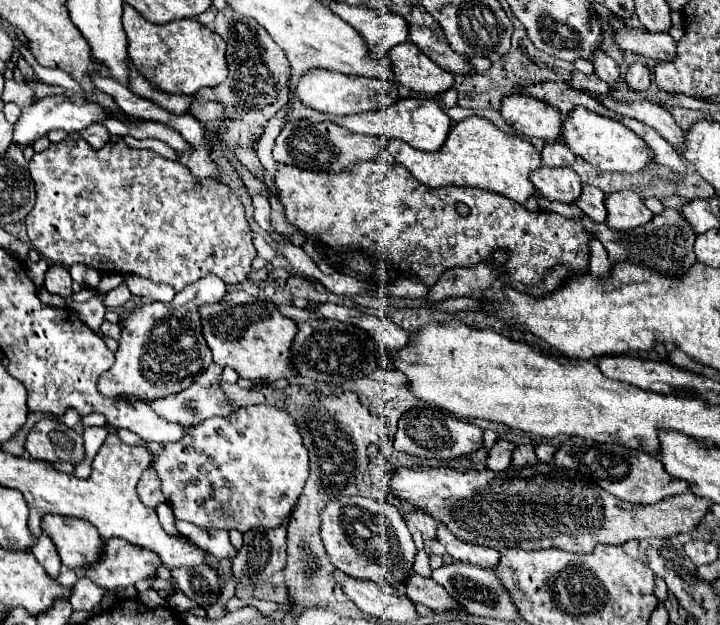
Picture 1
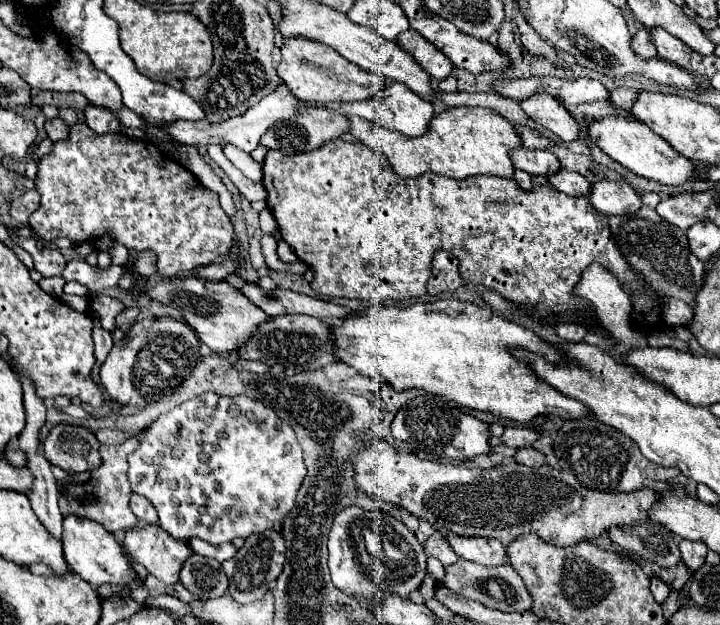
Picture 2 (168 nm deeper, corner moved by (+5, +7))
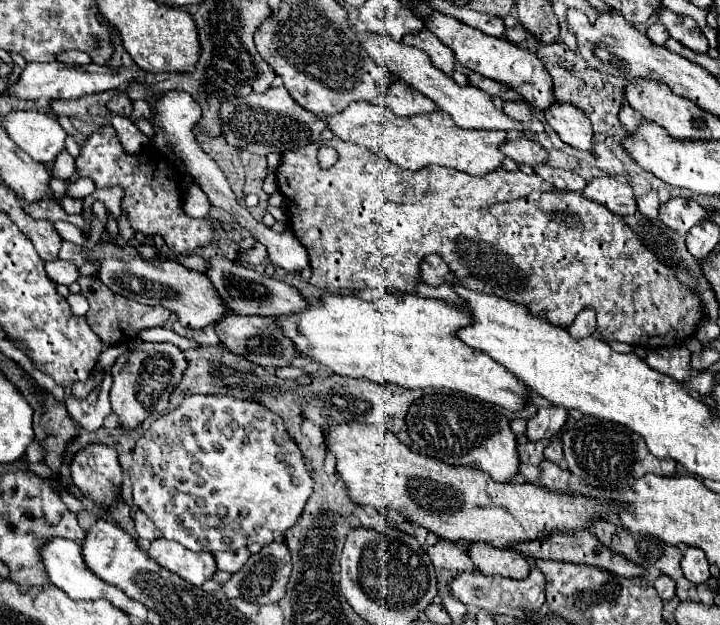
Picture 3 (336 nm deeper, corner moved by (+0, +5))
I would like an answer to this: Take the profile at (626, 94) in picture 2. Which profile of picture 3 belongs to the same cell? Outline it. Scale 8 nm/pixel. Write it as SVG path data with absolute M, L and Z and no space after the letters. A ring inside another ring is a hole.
M625 105L625 107L621 109L619 119L621 119L621 123L627 127L627 131L629 131L629 133L635 133L635 131L639 129L639 125L645 121L645 117L643 117L643 115L639 115L637 111L633 111L629 105Z

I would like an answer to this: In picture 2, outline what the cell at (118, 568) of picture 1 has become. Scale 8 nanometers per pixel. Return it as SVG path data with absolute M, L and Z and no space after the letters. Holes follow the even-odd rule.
M158 525L126 531L124 549L132 563L144 565L150 575L166 585L174 585L178 581L180 563L190 555L186 541L172 539L172 535L166 535Z

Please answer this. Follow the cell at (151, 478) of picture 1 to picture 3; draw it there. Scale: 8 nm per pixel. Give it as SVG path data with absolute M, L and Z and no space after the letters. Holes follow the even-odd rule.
M135 511L133 513L133 521L135 521L135 529L137 529L139 539L151 543L151 541L155 541L155 539L161 537L161 531L153 525L153 521L149 521L149 517L145 517L145 513Z

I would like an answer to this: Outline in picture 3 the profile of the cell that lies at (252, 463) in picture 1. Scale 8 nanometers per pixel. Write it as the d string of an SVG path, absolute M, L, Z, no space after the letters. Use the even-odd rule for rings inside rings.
M189 395L183 399L183 403L169 411L167 415L161 415L155 423L149 425L145 435L137 441L133 449L133 465L129 467L129 479L133 483L133 501L135 505L161 529L163 537L169 541L177 541L183 547L191 551L237 551L241 547L247 547L251 543L267 545L275 541L281 533L285 533L289 527L295 525L297 517L303 513L303 507L313 493L313 479L303 463L303 455L297 447L297 443L289 437L283 419L275 415L273 411L265 409L259 403L253 401L237 401L233 397L205 397L205 395Z

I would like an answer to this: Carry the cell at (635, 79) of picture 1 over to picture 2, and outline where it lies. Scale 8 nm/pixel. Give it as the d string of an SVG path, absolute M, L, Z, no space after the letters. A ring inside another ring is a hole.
M642 27L634 39L632 39L632 49L636 55L640 55L642 59L652 59L656 57L656 47L652 47L652 41L648 39L648 29Z

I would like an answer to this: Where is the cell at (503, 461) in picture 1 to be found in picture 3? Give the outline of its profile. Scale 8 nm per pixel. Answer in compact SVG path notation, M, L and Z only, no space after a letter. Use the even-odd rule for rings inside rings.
M557 405L541 407L537 411L537 415L531 417L527 423L529 441L541 441L541 439L557 435L559 429L567 423L567 419L569 419L569 415L567 415L565 407L557 407Z

